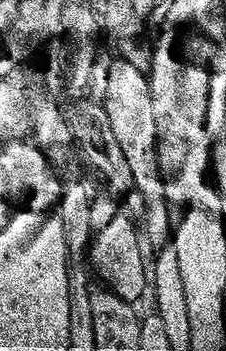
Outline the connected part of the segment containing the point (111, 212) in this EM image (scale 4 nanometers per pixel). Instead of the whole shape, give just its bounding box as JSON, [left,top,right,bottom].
[89,197,149,302]

